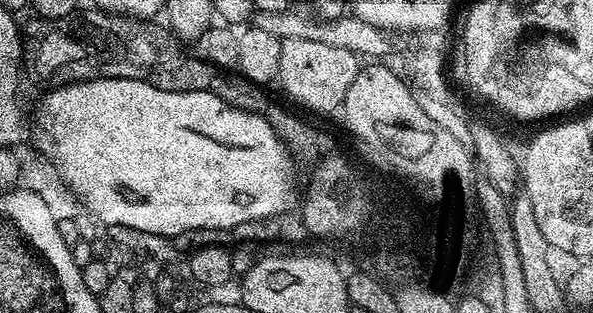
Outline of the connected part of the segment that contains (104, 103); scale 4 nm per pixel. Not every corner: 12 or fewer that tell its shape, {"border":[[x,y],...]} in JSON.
{"border":[[70,86],[39,146],[104,227],[286,215],[296,159],[213,90]]}

